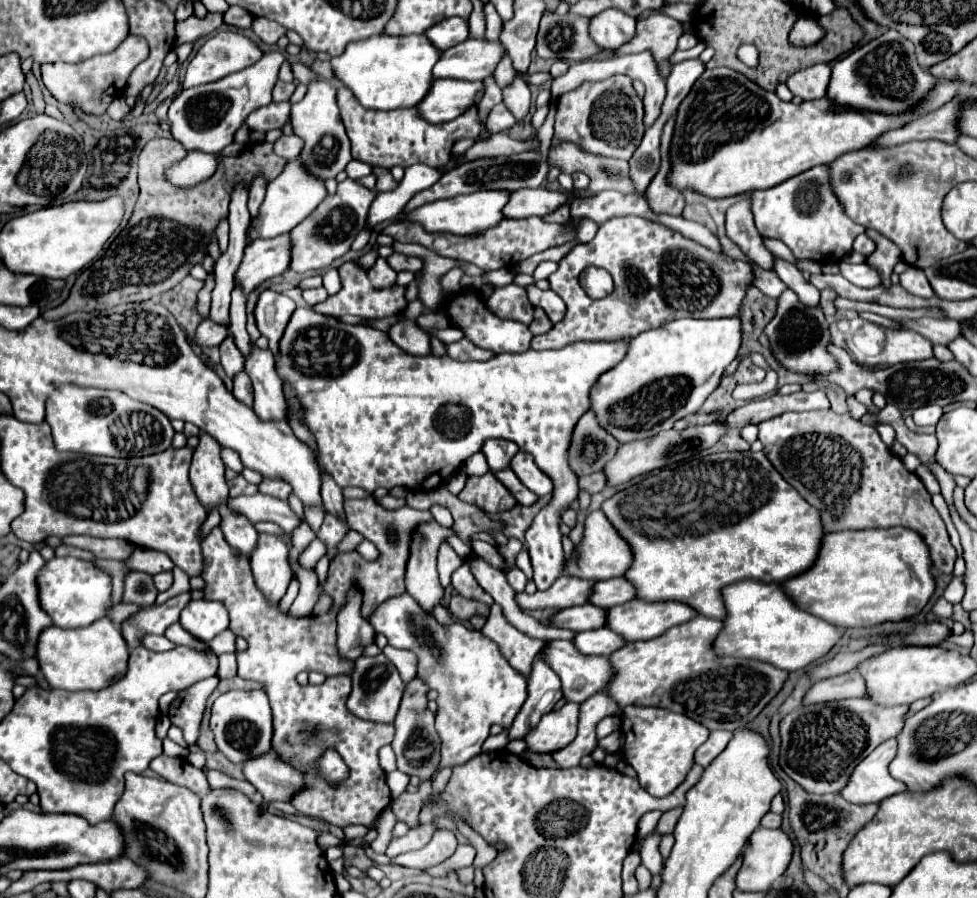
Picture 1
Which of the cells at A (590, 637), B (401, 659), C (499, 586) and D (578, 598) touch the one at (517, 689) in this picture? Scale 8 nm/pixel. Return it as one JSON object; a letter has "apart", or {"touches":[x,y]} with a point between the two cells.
{"A":"apart","B":{"touches":[410,651]},"C":"apart","D":"apart"}

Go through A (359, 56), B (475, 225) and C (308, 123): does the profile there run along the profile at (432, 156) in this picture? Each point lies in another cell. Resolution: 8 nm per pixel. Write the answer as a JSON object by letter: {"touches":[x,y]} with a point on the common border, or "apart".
{"A":{"touches":[372,108]},"B":"apart","C":{"touches":[343,123]}}

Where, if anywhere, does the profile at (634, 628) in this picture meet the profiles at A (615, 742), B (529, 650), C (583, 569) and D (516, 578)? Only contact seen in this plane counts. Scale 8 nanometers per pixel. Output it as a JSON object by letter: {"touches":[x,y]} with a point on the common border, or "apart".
{"A":"apart","B":"apart","C":"apart","D":"apart"}

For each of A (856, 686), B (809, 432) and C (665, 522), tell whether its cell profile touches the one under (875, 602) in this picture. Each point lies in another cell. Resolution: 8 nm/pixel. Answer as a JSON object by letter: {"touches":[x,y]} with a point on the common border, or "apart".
{"A":"apart","B":{"touches":[891,527]},"C":{"touches":[812,564]}}

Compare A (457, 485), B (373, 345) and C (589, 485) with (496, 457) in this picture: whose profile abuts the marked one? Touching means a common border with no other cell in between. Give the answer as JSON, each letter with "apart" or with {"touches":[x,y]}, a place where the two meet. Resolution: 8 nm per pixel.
{"A":"apart","B":{"touches":[502,439]},"C":"apart"}

